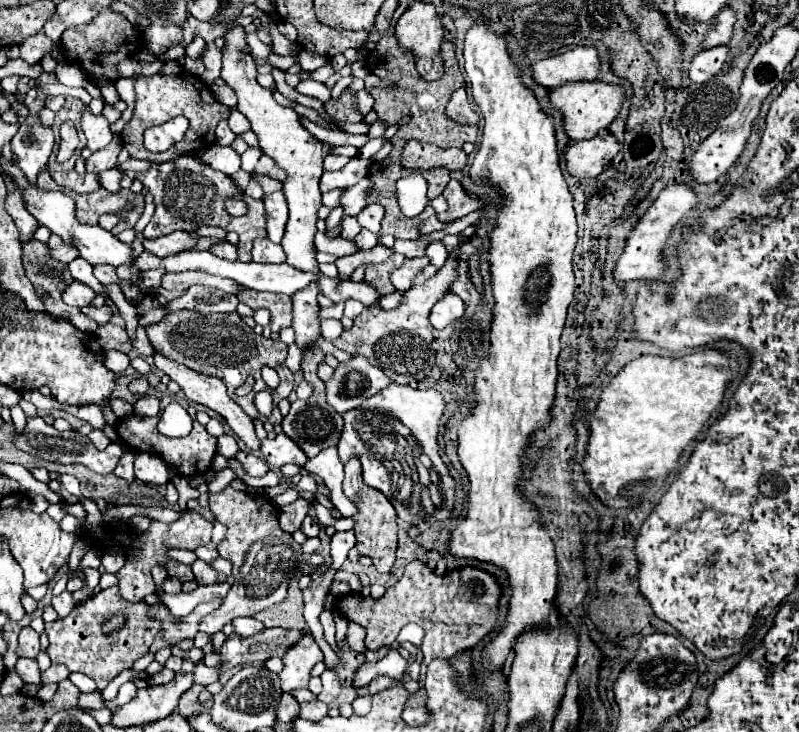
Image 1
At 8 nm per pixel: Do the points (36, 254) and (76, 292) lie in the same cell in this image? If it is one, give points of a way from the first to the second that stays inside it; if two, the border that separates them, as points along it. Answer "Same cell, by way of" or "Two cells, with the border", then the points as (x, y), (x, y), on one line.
Two cells, with the border (70, 306), (62, 300), (61, 295), (63, 294), (63, 291), (66, 289), (66, 286), (70, 284), (72, 280), (74, 280)

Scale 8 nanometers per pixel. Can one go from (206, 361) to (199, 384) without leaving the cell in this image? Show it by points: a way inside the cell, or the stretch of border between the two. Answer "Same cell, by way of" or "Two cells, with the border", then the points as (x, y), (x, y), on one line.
Two cells, with the border (155, 352), (161, 353), (168, 360), (185, 365), (185, 367), (197, 373), (221, 379), (227, 386), (229, 397), (237, 405), (240, 405), (246, 413)

